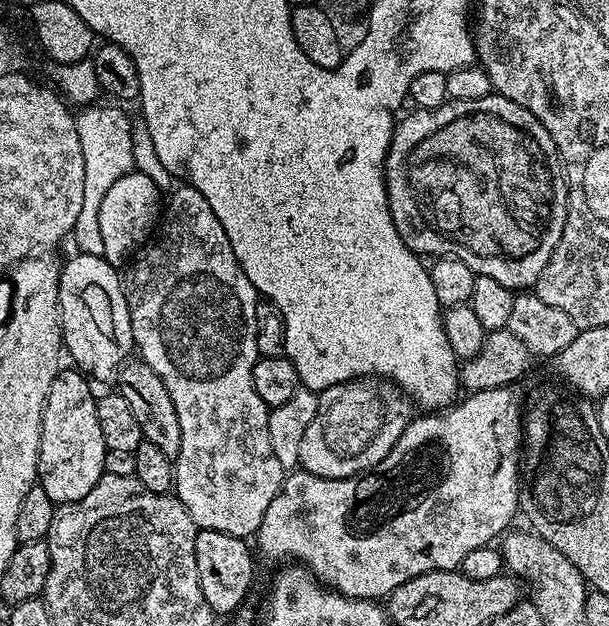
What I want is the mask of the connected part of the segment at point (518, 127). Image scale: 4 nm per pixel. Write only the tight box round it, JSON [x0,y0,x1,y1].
[383,94,567,290]

